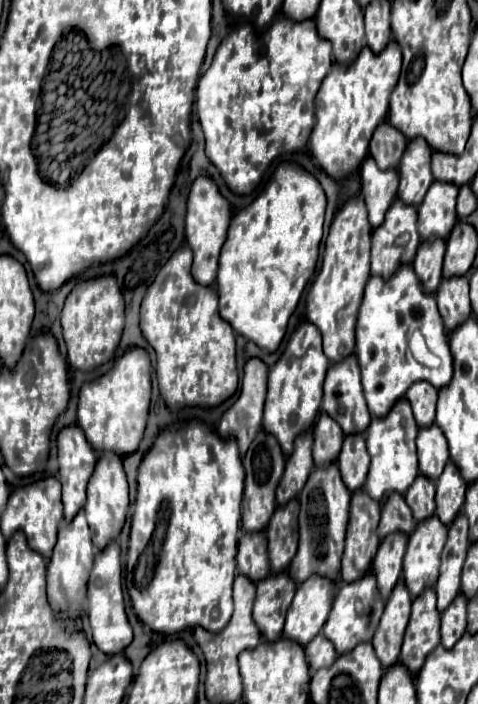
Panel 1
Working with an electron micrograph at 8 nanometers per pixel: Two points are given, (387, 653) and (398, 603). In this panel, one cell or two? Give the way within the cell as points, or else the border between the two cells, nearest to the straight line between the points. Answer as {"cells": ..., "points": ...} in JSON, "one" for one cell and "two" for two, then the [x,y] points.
{"cells":"one","points":[[392,626]]}

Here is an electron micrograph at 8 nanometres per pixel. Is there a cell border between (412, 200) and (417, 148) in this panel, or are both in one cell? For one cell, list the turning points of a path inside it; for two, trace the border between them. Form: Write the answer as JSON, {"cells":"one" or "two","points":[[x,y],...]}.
{"cells":"one","points":[[408,172]]}

